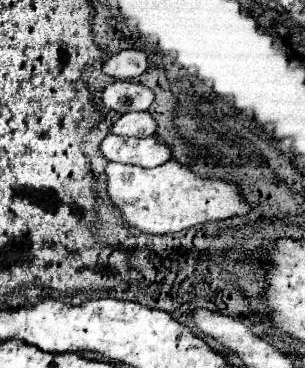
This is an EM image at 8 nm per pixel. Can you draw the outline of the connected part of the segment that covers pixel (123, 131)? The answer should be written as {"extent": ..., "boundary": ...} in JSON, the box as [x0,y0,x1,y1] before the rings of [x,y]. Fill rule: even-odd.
{"extent":[110,112,156,138],"boundary":[[[128,112],[122,114],[110,128],[112,134],[120,138],[148,138],[156,130],[156,122],[148,112]]]}

